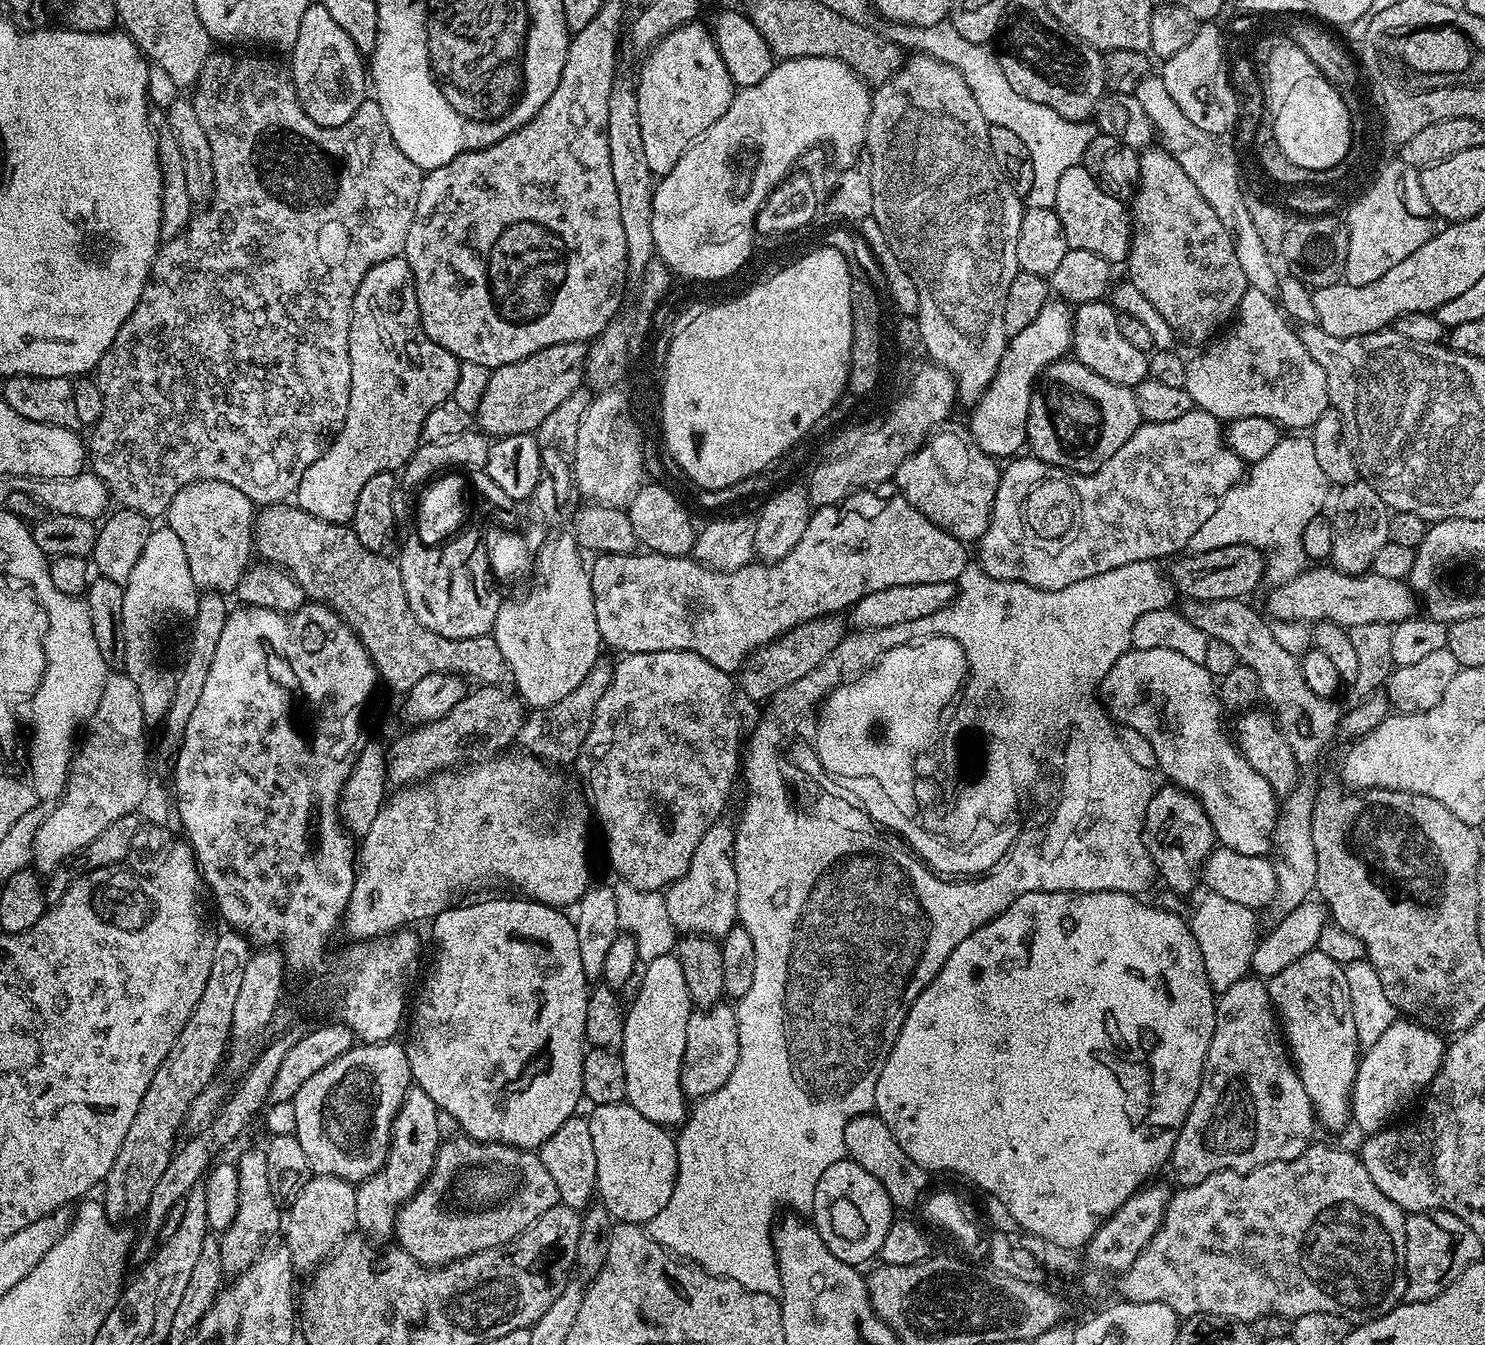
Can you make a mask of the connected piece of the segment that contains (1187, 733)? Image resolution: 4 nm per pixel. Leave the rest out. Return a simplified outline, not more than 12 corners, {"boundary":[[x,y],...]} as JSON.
{"boundary":[[1129,648],[1102,685],[1217,841],[1272,850],[1278,797],[1224,729],[1217,681]]}

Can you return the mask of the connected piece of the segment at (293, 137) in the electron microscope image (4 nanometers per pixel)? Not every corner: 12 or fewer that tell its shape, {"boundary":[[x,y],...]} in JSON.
{"boundary":[[268,56],[94,370],[91,471],[163,517],[295,497],[424,172]]}

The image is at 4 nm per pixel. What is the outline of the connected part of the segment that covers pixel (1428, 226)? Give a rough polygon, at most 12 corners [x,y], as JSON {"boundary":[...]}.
{"boundary":[[1392,158],[1347,216],[1344,280],[1366,286],[1436,232],[1414,166]]}

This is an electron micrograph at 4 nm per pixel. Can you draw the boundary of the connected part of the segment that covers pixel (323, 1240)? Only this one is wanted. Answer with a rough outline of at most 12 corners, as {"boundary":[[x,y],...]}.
{"boundary":[[313,1175],[287,1205],[283,1243],[311,1274],[353,1235],[356,1190]]}

